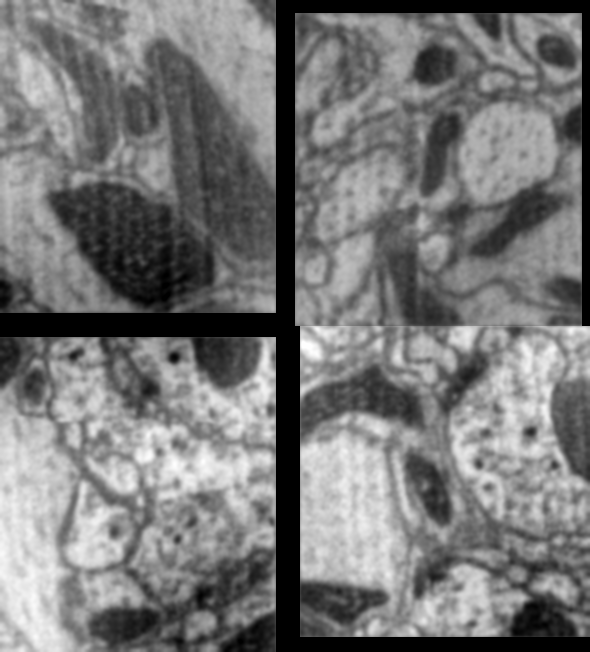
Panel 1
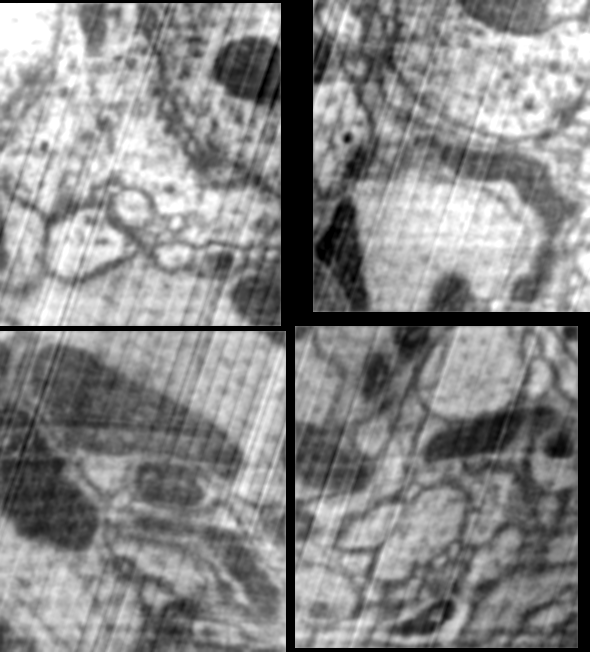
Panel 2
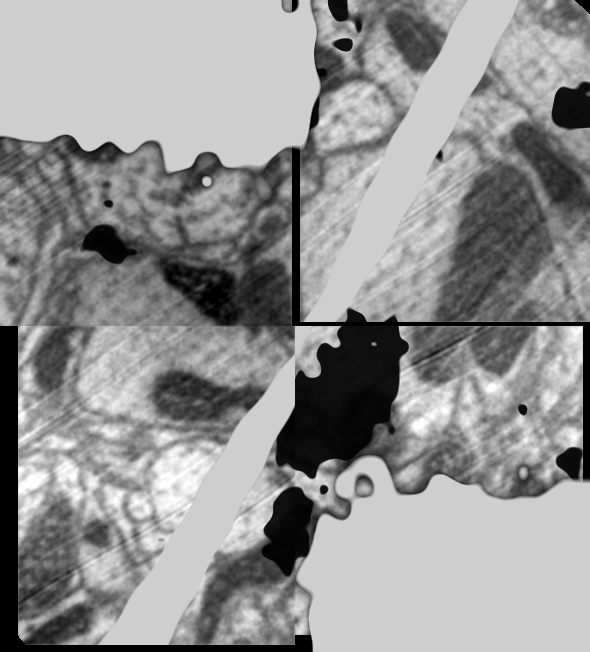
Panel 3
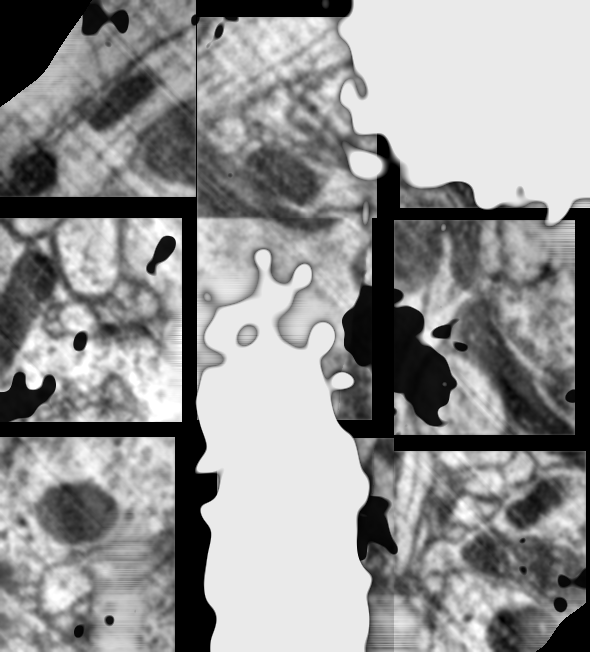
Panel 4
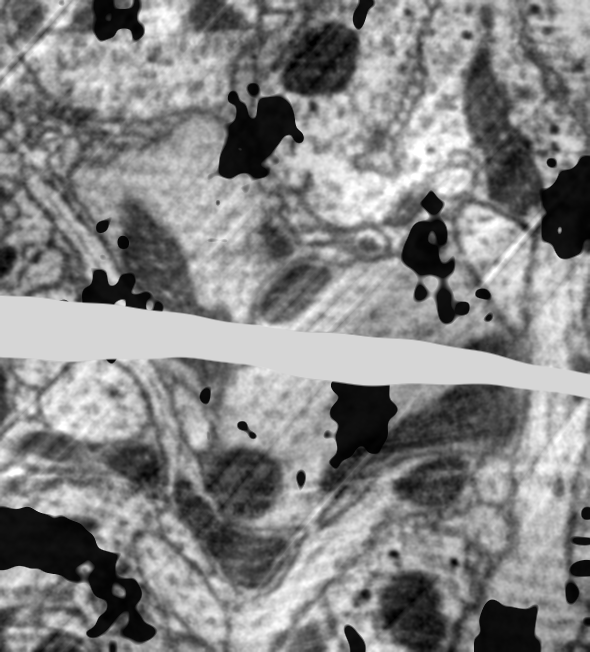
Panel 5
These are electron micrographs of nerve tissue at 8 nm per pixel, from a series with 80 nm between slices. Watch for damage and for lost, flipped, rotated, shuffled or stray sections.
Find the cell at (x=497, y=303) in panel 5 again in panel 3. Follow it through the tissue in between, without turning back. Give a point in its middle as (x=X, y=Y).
(x=349, y=114)

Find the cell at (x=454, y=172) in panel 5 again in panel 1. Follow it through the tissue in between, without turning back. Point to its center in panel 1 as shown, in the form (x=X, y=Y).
(x=119, y=477)

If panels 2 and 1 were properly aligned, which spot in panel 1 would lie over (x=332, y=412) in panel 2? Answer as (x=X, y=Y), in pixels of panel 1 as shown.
(x=473, y=289)

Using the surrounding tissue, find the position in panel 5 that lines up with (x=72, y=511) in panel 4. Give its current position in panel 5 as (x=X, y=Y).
(x=328, y=55)

